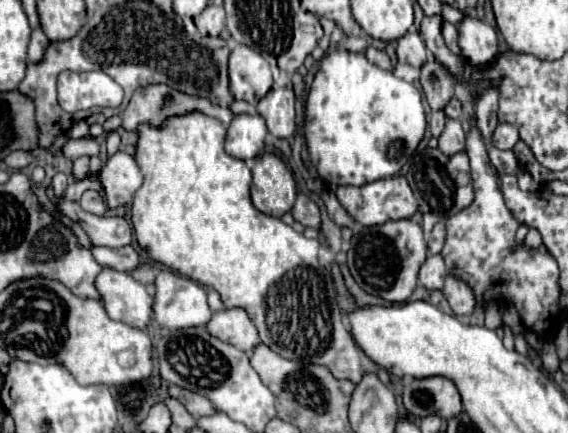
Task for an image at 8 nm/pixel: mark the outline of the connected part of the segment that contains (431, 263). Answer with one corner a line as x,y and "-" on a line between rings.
427,246
427,260
423,262
423,266
419,270
419,284
423,284
429,290
441,290
445,276
447,276
447,268
443,264
441,252
431,254
429,246

